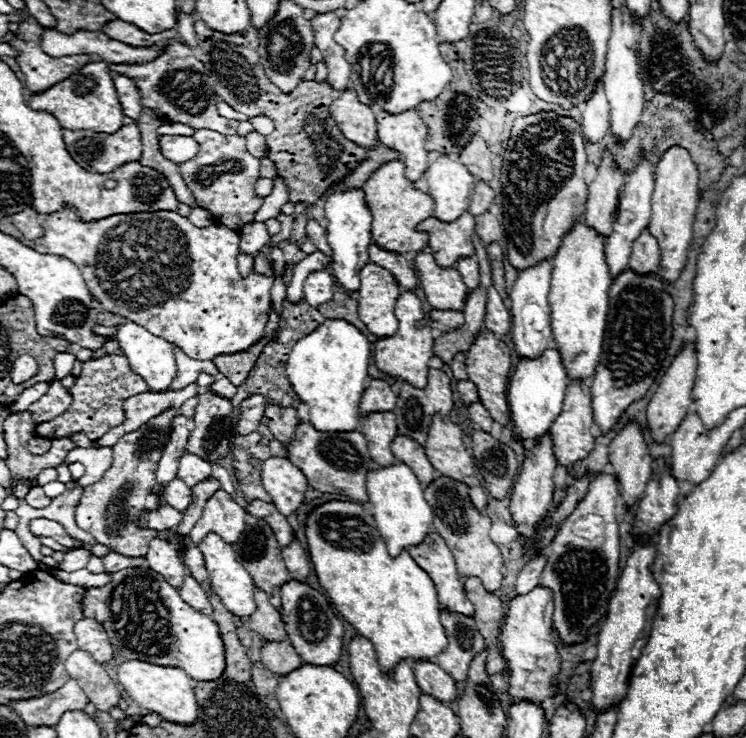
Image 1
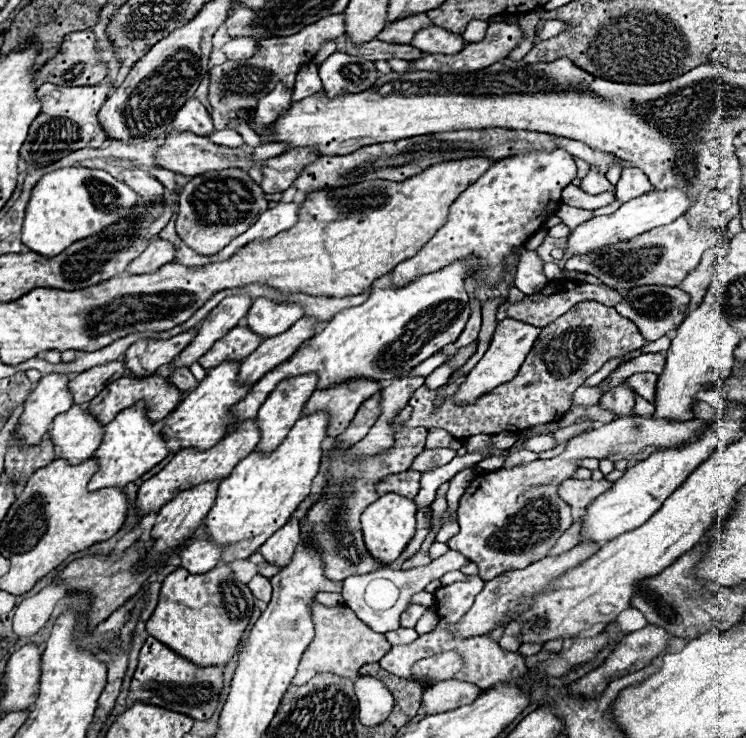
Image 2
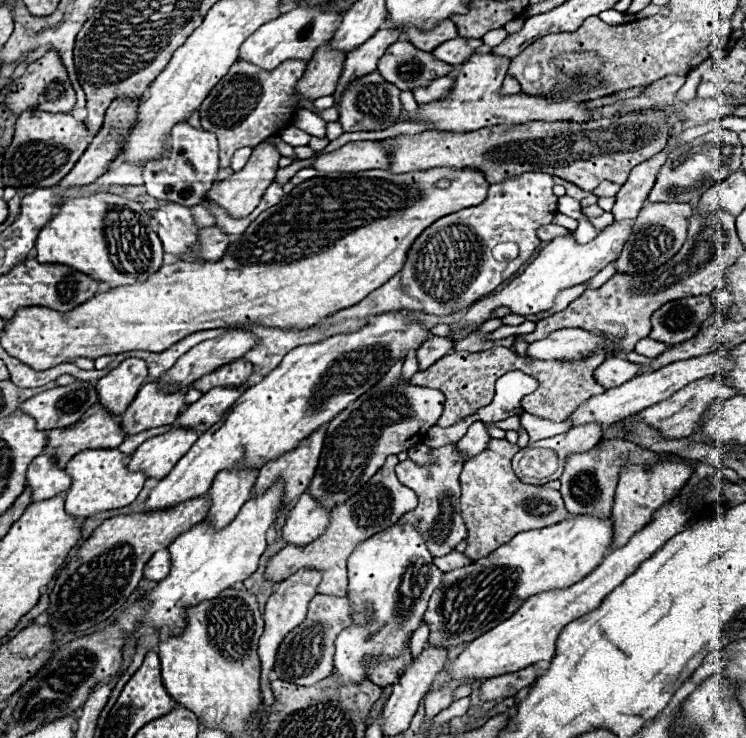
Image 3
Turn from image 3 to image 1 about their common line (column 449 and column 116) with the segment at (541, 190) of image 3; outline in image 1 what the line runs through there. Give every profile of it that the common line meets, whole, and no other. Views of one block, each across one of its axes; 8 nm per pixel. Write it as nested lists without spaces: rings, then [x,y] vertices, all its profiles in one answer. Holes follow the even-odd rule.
[[[64,208],[44,216],[42,228],[44,236],[34,240],[34,250],[54,252],[56,256],[74,260],[86,280],[88,290],[104,306],[104,310],[142,324],[148,332],[170,340],[194,360],[214,360],[214,356],[244,352],[250,348],[250,344],[256,344],[260,338],[264,338],[274,276],[268,278],[252,274],[248,278],[240,278],[236,268],[240,238],[234,230],[222,224],[198,228],[186,216],[168,210],[148,214],[116,214],[84,224],[76,220],[74,210]]]

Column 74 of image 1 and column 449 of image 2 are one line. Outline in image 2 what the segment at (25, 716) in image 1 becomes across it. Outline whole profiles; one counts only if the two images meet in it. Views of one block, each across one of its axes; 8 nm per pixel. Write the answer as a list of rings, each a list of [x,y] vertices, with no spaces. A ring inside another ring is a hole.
[[[448,680],[446,684],[436,684],[436,688],[424,690],[422,704],[426,706],[428,714],[436,712],[446,712],[452,708],[460,708],[464,704],[472,704],[484,690],[470,684],[470,682],[458,682],[458,680]]]

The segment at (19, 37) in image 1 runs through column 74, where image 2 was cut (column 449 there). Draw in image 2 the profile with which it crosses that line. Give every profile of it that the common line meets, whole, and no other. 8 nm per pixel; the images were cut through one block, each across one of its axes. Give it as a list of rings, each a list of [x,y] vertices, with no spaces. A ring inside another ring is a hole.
[[[490,24],[482,42],[466,44],[462,52],[452,56],[428,54],[420,60],[412,60],[412,64],[416,70],[472,72],[476,68],[488,68],[488,64],[496,64],[496,60],[508,58],[508,54],[516,50],[522,42],[524,34],[520,24]]]

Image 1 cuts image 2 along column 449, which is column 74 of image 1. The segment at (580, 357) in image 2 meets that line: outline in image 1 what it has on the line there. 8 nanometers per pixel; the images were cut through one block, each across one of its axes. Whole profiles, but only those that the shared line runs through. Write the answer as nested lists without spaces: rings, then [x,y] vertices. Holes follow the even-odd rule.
[[[110,354],[104,356],[102,360],[88,360],[84,362],[80,378],[74,382],[72,406],[58,418],[40,424],[36,428],[36,436],[52,440],[52,438],[68,436],[72,432],[84,432],[90,440],[98,440],[110,428],[120,426],[126,420],[122,410],[124,400],[142,392],[148,392],[148,384],[130,370],[130,364],[124,354]]]

